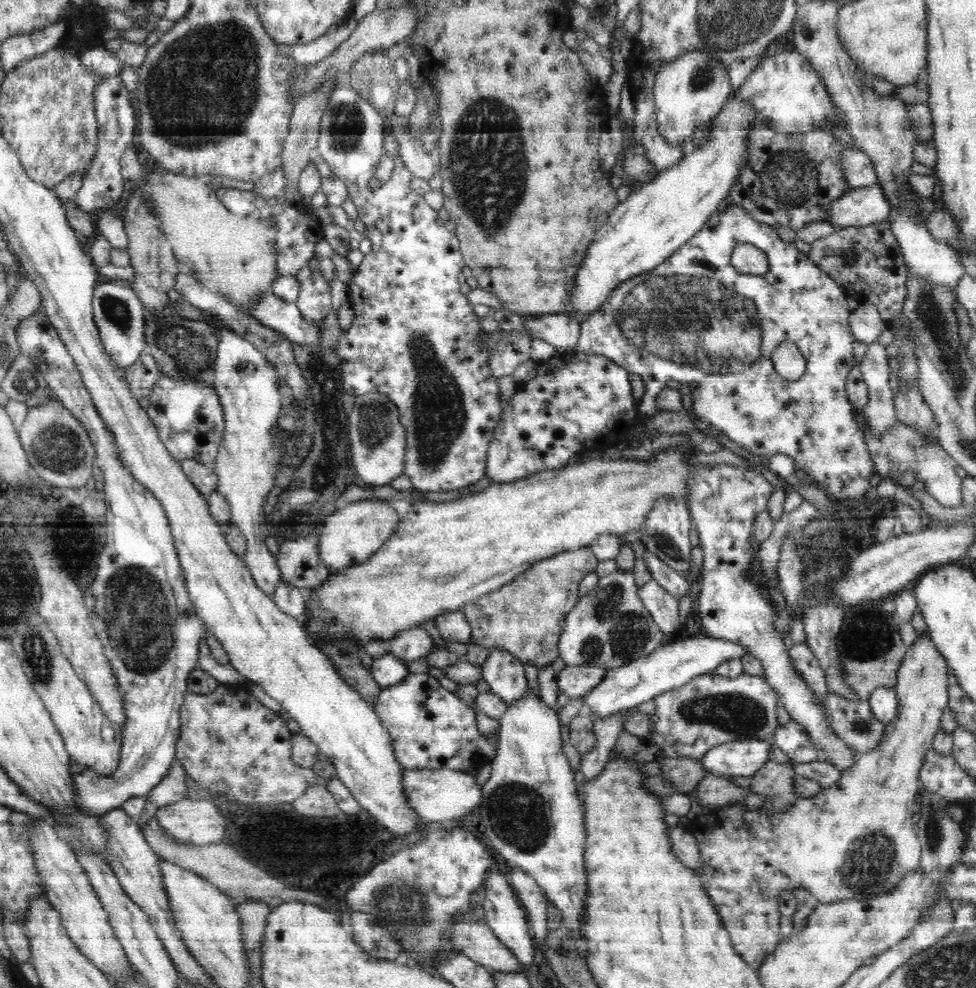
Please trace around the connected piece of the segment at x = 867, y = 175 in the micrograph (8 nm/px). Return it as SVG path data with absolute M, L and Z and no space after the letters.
M859 148L844 149L841 166L844 167L846 179L849 181L849 190L870 188L878 183L879 177L870 156Z

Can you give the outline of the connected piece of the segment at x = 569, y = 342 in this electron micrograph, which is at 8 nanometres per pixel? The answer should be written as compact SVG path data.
M566 313L524 316L522 318L532 337L550 341L560 354L574 352L579 339L580 322Z

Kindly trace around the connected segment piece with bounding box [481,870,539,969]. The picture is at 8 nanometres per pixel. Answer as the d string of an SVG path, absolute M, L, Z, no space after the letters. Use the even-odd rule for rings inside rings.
M490 870L485 876L484 901L481 906L484 908L484 918L487 925L494 931L494 934L517 956L517 959L524 966L524 969L530 967L530 964L538 964L539 956L534 953L537 947L532 943L532 934L530 926L526 924L526 912L520 908L520 902L516 893L512 890L506 878L498 871Z

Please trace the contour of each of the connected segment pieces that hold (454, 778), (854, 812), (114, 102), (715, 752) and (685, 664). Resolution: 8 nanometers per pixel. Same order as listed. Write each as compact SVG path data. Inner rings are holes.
M405 770L404 793L408 803L412 805L414 813L418 813L424 822L442 822L452 824L452 820L470 814L474 808L481 804L482 791L480 784L476 783L474 773L450 770Z
M929 634L917 635L918 640L907 647L908 652L898 670L894 687L899 703L896 718L887 724L882 742L874 750L859 754L855 764L843 772L836 785L808 799L799 797L790 810L778 814L771 814L763 807L750 810L744 799L715 810L711 808L710 814L698 818L698 830L692 830L702 855L702 870L696 872L702 879L702 887L720 913L736 953L754 970L783 939L777 901L780 891L802 887L823 904L868 900L890 892L904 876L912 876L919 868L921 844L912 823L912 818L916 817L914 797L921 787L919 775L925 752L933 746L942 713L949 704L950 669Z
M119 76L104 77L94 88L94 101L96 101L96 119L98 119L98 145L97 152L92 160L92 166L84 175L82 188L73 198L78 209L90 213L95 210L104 211L111 208L122 198L124 178L121 176L121 159L125 150L134 144L134 128L136 128L136 110L133 94L124 87Z
M771 739L739 740L720 743L711 748L701 759L708 775L752 776L770 761Z
M689 632L678 635L674 642L656 648L649 656L639 657L620 668L608 669L604 678L600 680L588 696L582 696L583 713L607 717L612 713L634 708L668 692L674 688L682 688L689 680L706 672L714 672L722 662L728 660L742 660L748 656L748 649L740 644L728 640L703 636L693 636Z

